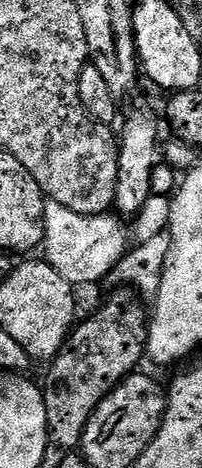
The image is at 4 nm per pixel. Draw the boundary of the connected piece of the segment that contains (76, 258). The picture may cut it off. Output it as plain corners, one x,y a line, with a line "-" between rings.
48,201
45,208
45,254
51,263
72,287
80,288
86,282
100,282
123,259
129,250
127,234
118,217
106,214
78,214
61,204

